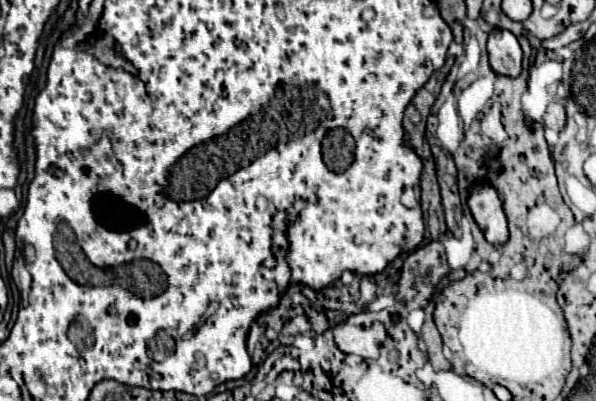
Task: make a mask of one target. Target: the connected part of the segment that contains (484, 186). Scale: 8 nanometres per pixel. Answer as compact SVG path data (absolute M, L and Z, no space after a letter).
M476 180L472 184L468 208L490 244L504 244L508 240L506 214L496 188L488 180Z

